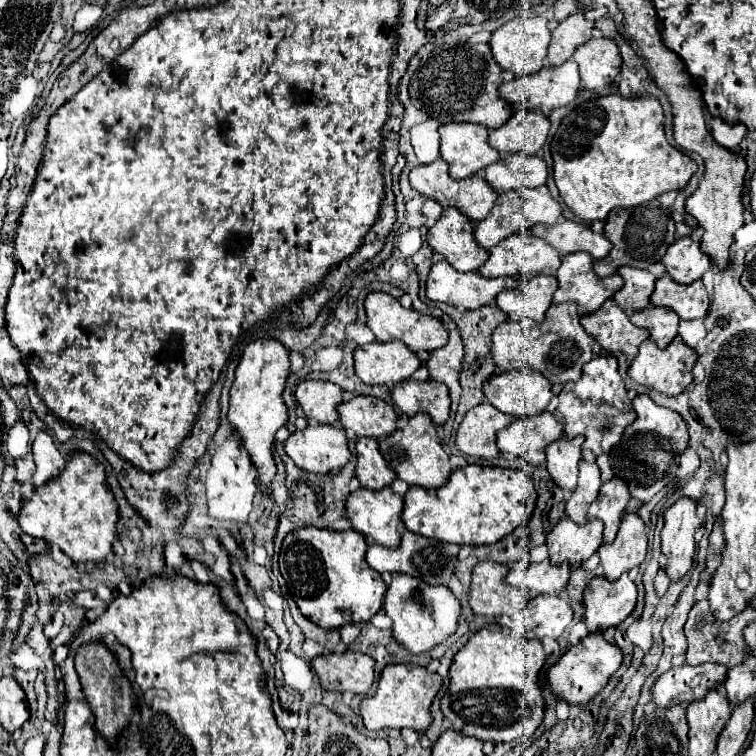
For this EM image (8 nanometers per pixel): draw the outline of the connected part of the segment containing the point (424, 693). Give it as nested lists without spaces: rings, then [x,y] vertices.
[[[387,665],[381,673],[377,693],[373,697],[365,697],[361,701],[361,717],[369,731],[381,731],[387,727],[395,729],[415,729],[417,733],[423,733],[433,717],[431,717],[431,701],[439,693],[443,685],[443,679],[437,673],[429,673],[425,667],[419,665]]]

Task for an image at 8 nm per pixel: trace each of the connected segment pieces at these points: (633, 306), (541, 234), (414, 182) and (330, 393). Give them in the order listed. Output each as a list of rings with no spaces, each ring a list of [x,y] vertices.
[[[621,267],[617,273],[623,277],[625,285],[613,295],[615,303],[627,313],[649,307],[649,297],[657,281],[655,275],[643,269],[635,269],[635,267]]]
[[[561,221],[555,225],[543,225],[537,223],[531,233],[539,239],[543,239],[547,245],[559,251],[561,257],[577,251],[587,251],[595,259],[603,259],[611,251],[611,243],[605,239],[605,235],[597,235],[591,231],[585,223],[575,221]]]
[[[437,159],[429,165],[419,165],[415,167],[411,173],[409,173],[409,181],[411,181],[411,187],[415,191],[419,191],[421,195],[429,197],[429,199],[435,199],[441,207],[455,207],[459,209],[463,215],[467,215],[469,219],[473,221],[481,221],[489,215],[495,199],[497,199],[497,193],[489,187],[489,183],[477,175],[473,177],[467,177],[463,181],[453,181],[447,173],[447,163],[443,159]]]
[[[301,381],[295,389],[295,399],[311,423],[335,423],[341,395],[343,389],[329,381]]]

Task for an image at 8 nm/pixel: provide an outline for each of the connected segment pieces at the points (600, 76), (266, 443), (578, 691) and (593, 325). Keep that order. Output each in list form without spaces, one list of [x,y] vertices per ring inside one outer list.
[[[589,39],[573,53],[585,89],[601,89],[613,83],[621,69],[619,47],[613,39]]]
[[[263,337],[251,341],[245,347],[231,387],[229,423],[235,431],[239,431],[243,445],[247,447],[253,465],[257,467],[257,479],[261,489],[267,489],[267,485],[275,477],[275,461],[271,449],[277,429],[281,429],[287,423],[287,405],[283,403],[281,393],[285,389],[285,379],[289,377],[289,373],[291,363],[287,347],[273,337]]]
[[[589,633],[577,645],[571,645],[561,659],[549,667],[547,681],[555,697],[565,699],[571,705],[589,703],[609,681],[609,677],[619,669],[623,661],[623,653],[615,643],[609,643],[603,633]]]
[[[607,299],[601,309],[583,315],[581,317],[583,329],[595,337],[595,341],[607,349],[607,351],[619,351],[627,357],[635,357],[639,351],[639,345],[649,337],[647,331],[635,327],[629,317],[613,303],[613,299]]]

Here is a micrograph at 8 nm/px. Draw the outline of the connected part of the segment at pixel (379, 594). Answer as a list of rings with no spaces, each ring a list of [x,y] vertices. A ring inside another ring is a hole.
[[[303,527],[289,533],[279,551],[279,569],[301,613],[323,629],[339,629],[345,623],[367,623],[383,605],[387,585],[365,561],[367,543],[357,531],[327,531]]]

